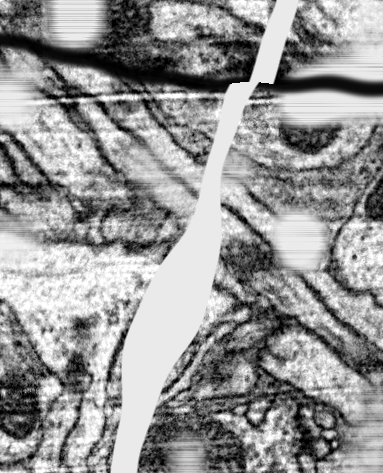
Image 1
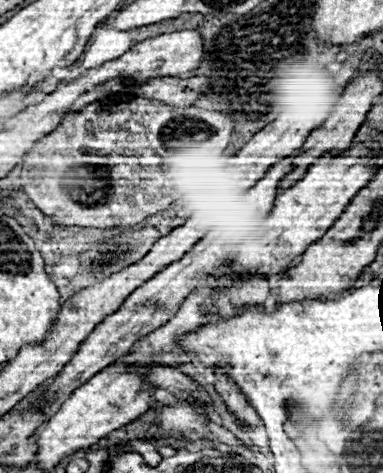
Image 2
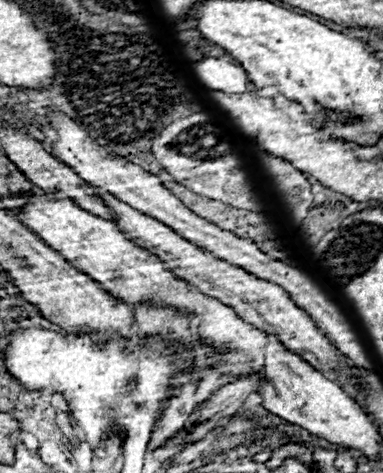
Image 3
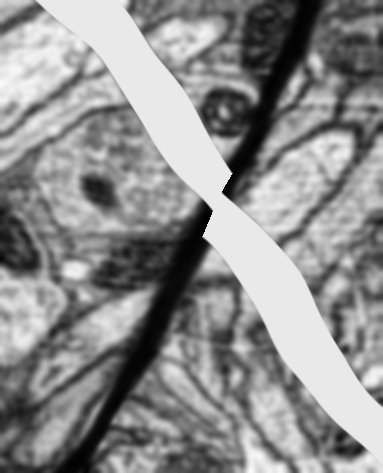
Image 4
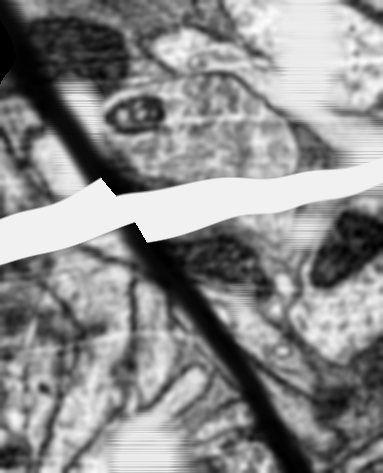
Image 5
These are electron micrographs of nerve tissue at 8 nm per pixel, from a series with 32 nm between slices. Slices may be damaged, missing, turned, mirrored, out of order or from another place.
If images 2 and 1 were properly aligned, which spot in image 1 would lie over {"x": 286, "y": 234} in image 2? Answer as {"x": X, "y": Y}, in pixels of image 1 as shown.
{"x": 88, "y": 180}

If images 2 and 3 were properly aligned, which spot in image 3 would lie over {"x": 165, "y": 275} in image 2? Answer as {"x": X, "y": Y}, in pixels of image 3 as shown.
{"x": 245, "y": 277}

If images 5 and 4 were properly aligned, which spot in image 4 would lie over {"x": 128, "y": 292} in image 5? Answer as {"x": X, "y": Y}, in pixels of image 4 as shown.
{"x": 239, "y": 310}

